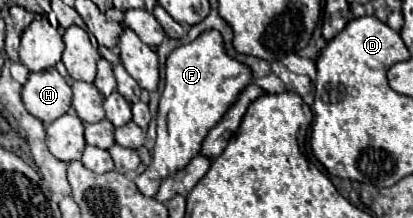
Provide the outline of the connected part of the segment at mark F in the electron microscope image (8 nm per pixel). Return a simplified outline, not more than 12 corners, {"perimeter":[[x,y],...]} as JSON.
{"perimeter":[[217,30],[167,58],[151,164],[155,196],[251,84]]}

